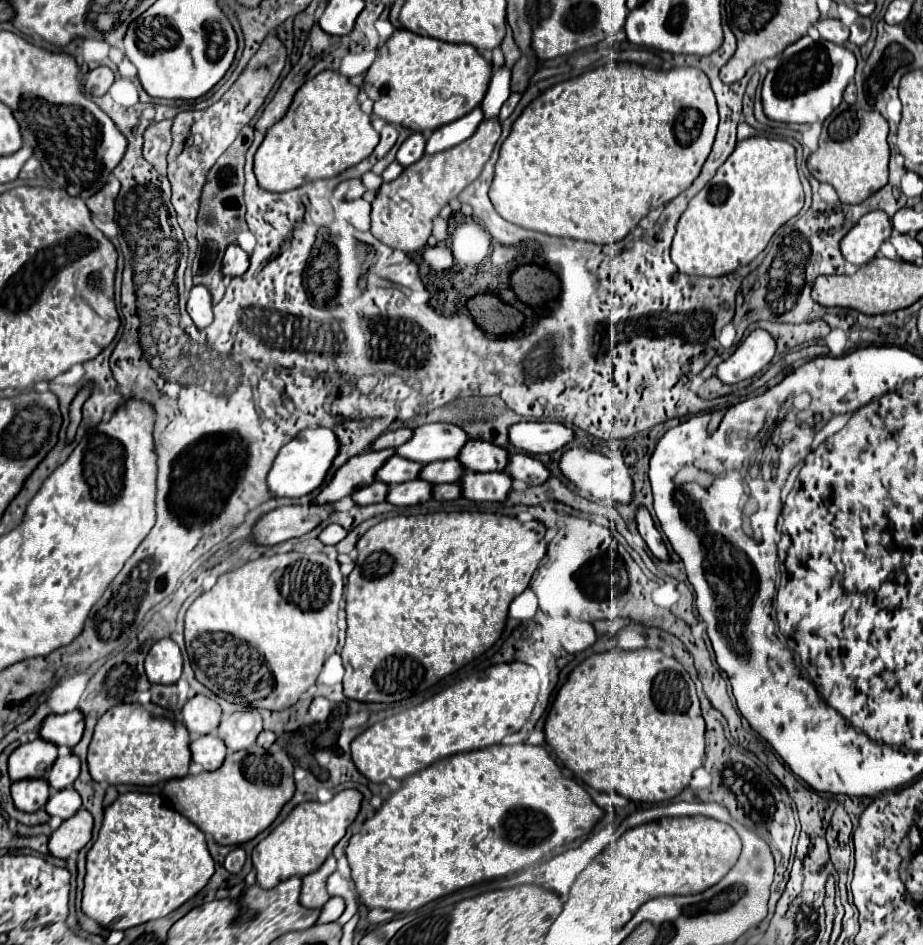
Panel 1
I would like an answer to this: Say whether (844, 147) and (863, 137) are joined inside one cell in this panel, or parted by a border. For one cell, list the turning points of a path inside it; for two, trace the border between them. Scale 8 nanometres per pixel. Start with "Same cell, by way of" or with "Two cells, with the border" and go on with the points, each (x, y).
Same cell, by way of (855, 147)

